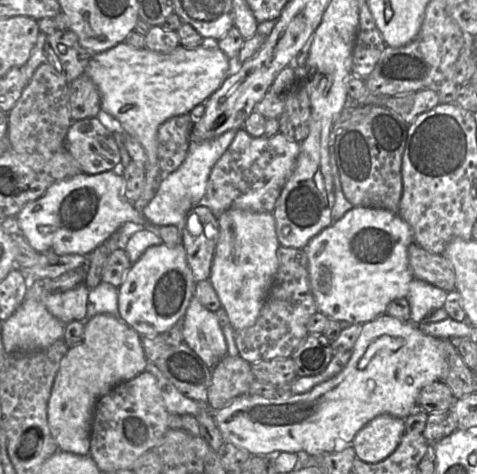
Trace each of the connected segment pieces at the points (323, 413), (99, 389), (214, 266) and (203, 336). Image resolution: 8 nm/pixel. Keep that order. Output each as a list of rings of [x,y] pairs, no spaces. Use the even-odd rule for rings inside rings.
[[[383,314],[376,319],[362,324],[361,333],[353,347],[353,354],[345,368],[333,378],[314,386],[310,391],[303,394],[280,394],[278,397],[265,398],[259,395],[243,394],[223,408],[214,412],[216,425],[226,443],[232,443],[235,446],[247,450],[252,455],[266,455],[271,452],[305,452],[311,457],[329,454],[342,450],[351,443],[360,429],[375,417],[382,414],[389,414],[397,418],[405,419],[415,410],[421,410],[417,407],[417,399],[421,389],[435,381],[444,381],[447,375],[448,357],[455,350],[452,339],[440,338],[425,334],[418,325],[411,321],[401,321],[395,317]]]
[[[102,313],[84,324],[82,341],[69,348],[60,361],[47,406],[48,426],[58,450],[77,455],[90,452],[92,419],[98,399],[118,383],[145,371],[148,364],[140,334],[120,318]]]
[[[229,209],[218,217],[218,223],[220,234],[212,259],[209,280],[217,293],[221,306],[227,312],[230,326],[234,330],[243,329],[256,322],[278,269],[277,250],[280,243],[276,235],[275,219],[269,212]]]
[[[195,296],[181,321],[183,342],[209,368],[213,368],[227,354],[227,344],[216,314],[206,309]]]

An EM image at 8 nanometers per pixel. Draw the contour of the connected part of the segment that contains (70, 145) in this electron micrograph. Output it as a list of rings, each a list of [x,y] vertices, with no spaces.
[[[97,117],[72,122],[65,147],[77,161],[81,172],[98,174],[117,167],[121,156],[113,133]]]

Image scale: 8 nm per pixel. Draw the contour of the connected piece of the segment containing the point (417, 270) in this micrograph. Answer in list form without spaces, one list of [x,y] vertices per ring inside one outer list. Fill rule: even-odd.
[[[413,242],[408,247],[408,258],[414,279],[423,280],[447,292],[456,290],[454,268],[442,254],[430,253]]]

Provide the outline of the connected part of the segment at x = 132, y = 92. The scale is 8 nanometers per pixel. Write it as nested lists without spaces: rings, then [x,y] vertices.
[[[125,42],[101,53],[94,54],[90,59],[84,74],[97,87],[101,96],[101,109],[115,117],[127,134],[135,137],[143,146],[147,160],[145,162],[145,184],[143,191],[133,206],[142,212],[153,199],[162,182],[161,168],[158,158],[158,128],[171,117],[188,114],[191,110],[206,100],[218,90],[229,75],[230,59],[218,47],[196,48],[178,46],[170,53],[158,53],[148,48],[134,48]]]

